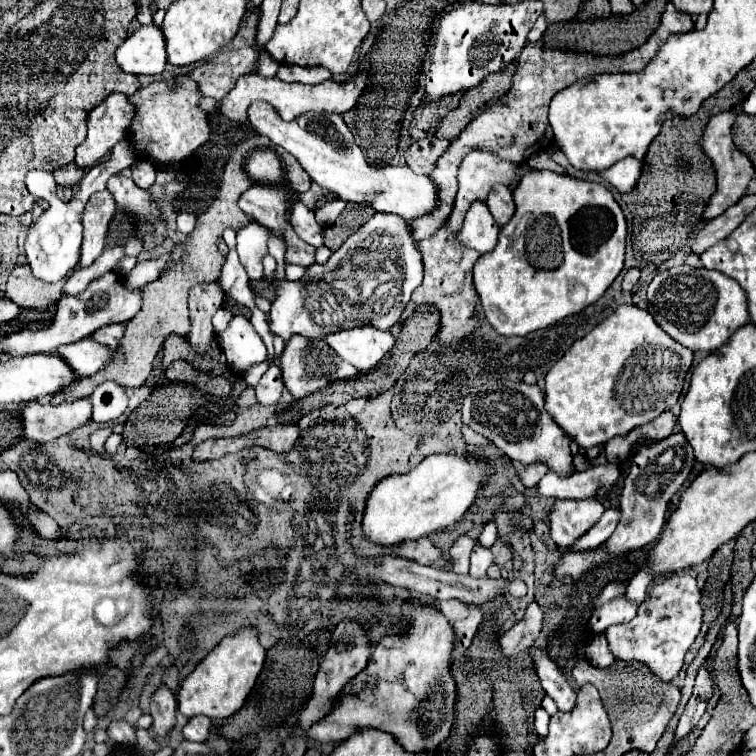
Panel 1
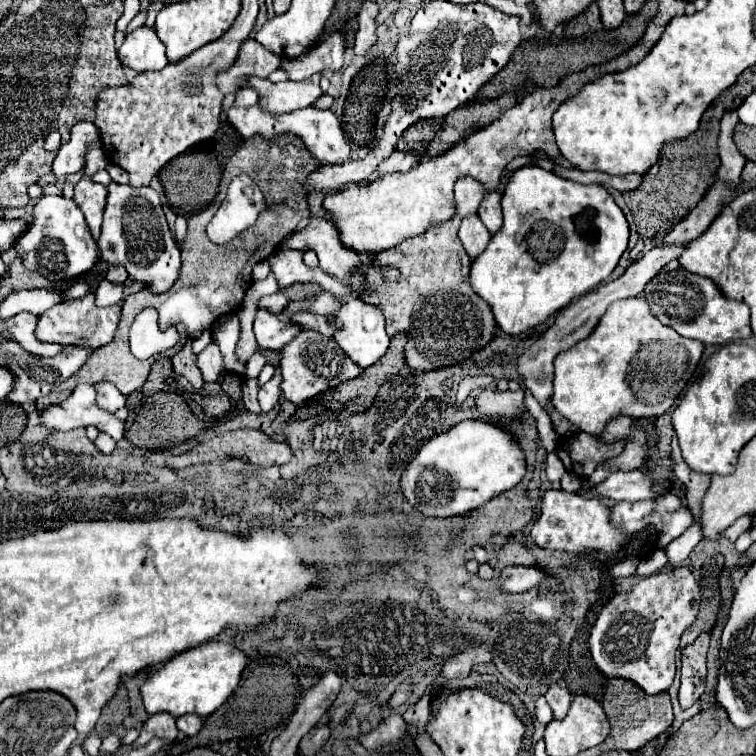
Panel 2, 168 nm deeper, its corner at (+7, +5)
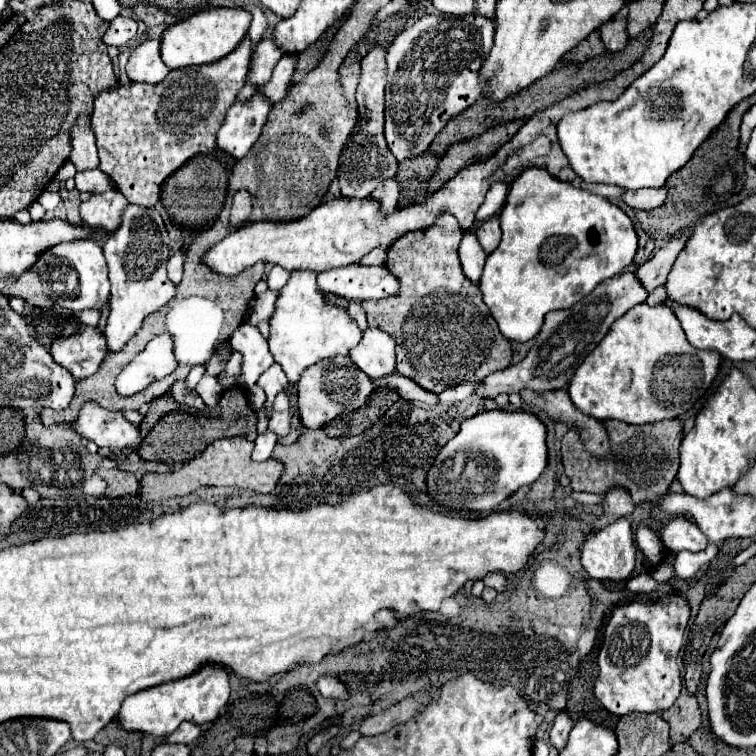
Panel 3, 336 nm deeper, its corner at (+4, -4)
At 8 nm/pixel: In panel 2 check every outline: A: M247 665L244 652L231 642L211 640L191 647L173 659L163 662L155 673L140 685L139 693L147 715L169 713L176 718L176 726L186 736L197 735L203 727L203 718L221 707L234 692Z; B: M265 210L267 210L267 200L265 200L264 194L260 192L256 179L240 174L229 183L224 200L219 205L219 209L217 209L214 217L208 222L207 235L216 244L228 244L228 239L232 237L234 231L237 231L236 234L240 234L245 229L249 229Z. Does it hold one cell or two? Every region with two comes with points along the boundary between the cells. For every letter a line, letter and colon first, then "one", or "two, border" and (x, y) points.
A: two, border (176, 718), (187, 713), (195, 713), (202, 718)
B: one

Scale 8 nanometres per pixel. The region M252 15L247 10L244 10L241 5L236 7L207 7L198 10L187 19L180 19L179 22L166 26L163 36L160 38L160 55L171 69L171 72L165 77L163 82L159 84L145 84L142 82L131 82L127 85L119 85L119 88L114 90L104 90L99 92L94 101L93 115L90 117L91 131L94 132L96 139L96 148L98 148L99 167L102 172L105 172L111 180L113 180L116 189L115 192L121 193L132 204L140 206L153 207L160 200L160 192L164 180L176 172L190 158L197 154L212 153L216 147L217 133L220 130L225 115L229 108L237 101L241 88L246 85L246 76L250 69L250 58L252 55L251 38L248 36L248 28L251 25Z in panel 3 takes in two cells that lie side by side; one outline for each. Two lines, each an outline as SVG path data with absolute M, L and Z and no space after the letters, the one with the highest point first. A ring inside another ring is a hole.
M241 5L236 7L207 7L187 19L166 26L160 38L160 55L171 70L213 63L232 52L248 35L252 15Z
M245 35L241 43L224 58L209 64L171 70L159 84L131 82L114 90L99 92L90 117L98 148L99 167L113 180L115 192L121 193L132 204L153 207L160 200L164 180L197 154L212 153L229 108L237 101L241 88L246 85L252 55L251 38Z

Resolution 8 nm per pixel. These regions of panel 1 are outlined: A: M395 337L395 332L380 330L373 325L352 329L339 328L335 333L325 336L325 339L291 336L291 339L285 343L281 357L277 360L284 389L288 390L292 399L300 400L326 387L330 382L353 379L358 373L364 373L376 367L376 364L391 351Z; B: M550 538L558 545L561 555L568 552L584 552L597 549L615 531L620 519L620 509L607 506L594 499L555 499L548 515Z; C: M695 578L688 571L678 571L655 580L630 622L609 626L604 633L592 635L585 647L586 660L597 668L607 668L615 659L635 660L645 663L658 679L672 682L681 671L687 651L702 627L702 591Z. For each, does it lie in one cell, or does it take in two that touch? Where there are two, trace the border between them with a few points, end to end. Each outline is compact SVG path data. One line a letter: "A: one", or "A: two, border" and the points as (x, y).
A: two, border (324, 339), (338, 355), (351, 363), (360, 372)
B: two, border (607, 506), (595, 523), (560, 551)
C: two, border (604, 632), (609, 650), (614, 659)

